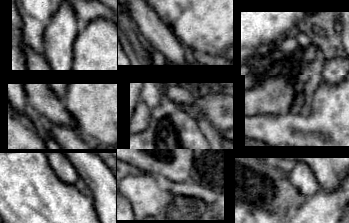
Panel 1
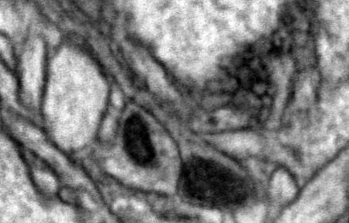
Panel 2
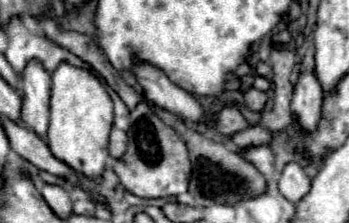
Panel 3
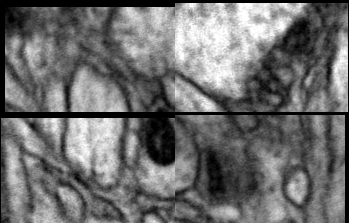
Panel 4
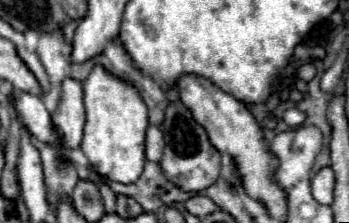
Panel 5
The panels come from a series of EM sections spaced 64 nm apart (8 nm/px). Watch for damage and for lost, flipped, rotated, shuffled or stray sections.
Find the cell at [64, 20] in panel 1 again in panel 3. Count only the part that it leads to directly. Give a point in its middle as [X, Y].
[36, 109]

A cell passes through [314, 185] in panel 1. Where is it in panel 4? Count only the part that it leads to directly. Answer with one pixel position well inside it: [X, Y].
[298, 188]

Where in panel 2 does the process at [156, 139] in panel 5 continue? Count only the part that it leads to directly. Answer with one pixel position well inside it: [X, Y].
[109, 126]

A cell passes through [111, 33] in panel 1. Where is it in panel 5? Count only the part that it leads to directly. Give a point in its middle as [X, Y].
[117, 117]

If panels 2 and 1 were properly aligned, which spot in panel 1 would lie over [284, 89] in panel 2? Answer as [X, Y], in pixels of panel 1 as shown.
[315, 75]

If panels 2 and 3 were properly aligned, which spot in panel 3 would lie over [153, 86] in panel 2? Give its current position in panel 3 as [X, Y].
[156, 90]

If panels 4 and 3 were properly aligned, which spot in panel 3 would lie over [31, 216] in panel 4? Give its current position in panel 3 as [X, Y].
[18, 222]

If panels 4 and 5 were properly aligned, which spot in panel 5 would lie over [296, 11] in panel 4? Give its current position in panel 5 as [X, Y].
[315, 6]

